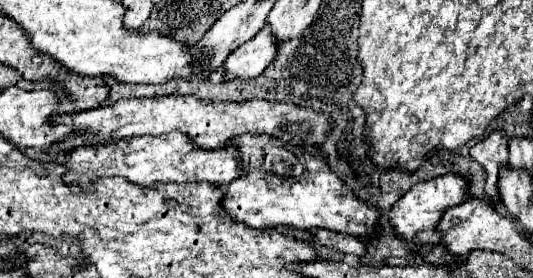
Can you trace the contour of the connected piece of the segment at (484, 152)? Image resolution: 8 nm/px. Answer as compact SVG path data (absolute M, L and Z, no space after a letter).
M495 130L491 132L485 140L479 140L473 148L471 148L471 158L475 162L479 162L487 174L487 180L485 180L485 194L491 198L491 200L499 200L499 186L497 186L497 180L499 180L499 172L501 168L505 168L509 162L507 162L507 138L503 132Z

